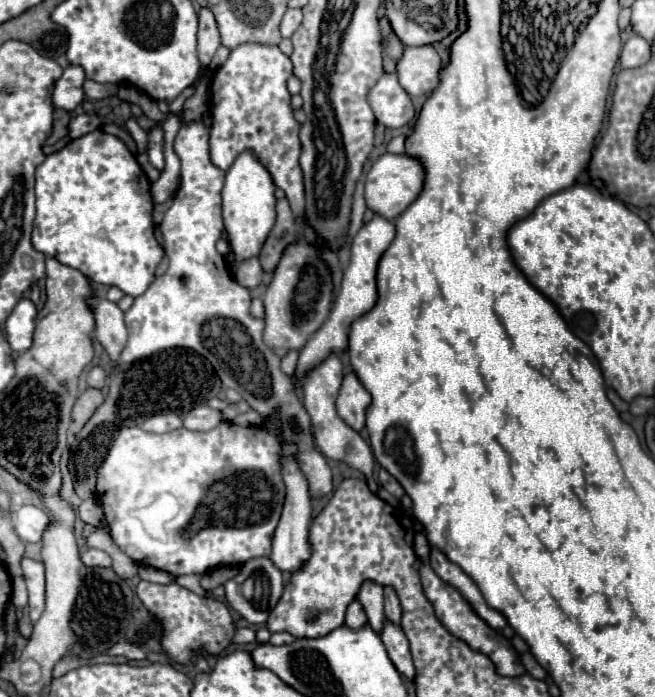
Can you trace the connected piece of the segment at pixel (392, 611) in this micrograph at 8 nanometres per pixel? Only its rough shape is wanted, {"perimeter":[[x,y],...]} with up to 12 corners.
{"perimeter":[[384,587],[384,615],[400,623],[400,601]]}

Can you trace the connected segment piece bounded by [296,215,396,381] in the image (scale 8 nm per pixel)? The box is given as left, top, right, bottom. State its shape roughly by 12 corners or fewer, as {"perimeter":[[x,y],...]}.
{"perimeter":[[380,215],[352,241],[336,305],[300,349],[296,379],[348,345],[376,301],[376,269],[396,235]]}

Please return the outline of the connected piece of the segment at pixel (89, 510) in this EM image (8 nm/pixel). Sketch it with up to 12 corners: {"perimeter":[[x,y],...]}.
{"perimeter":[[96,499],[78,507],[78,517],[90,525],[102,525],[104,515]]}

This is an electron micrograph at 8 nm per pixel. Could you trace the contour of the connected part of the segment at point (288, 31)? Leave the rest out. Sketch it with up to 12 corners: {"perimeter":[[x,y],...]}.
{"perimeter":[[288,9],[280,23],[282,37],[292,37],[302,23],[300,9]]}

